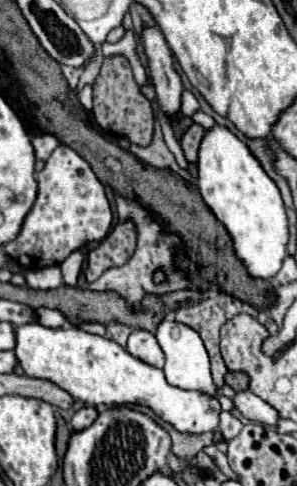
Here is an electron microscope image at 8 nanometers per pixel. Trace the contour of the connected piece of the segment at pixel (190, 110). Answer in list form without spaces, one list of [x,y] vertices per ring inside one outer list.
[[[184,91],[182,93],[182,113],[188,115],[188,117],[192,117],[198,109],[200,109],[200,105],[198,105],[196,97],[190,91]]]

